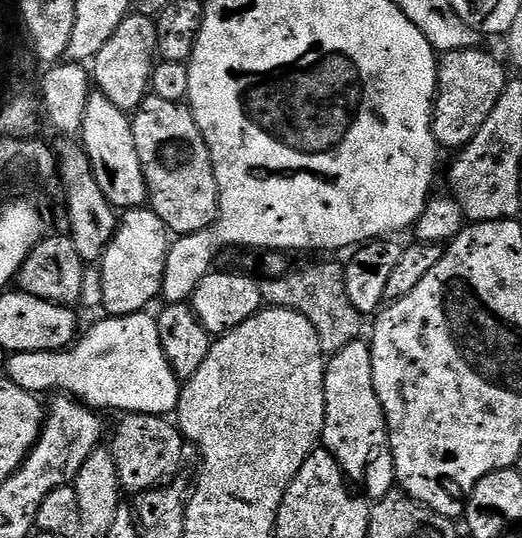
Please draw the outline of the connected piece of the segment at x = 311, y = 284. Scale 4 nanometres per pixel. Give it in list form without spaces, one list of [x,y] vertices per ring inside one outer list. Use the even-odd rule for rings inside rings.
[[[341,261],[318,262],[315,266],[290,270],[279,278],[263,281],[261,289],[262,301],[267,307],[296,312],[316,328],[323,355],[333,356],[348,348],[348,344],[359,341],[364,315],[356,312],[356,308],[352,308],[352,300],[348,300],[346,268]]]

